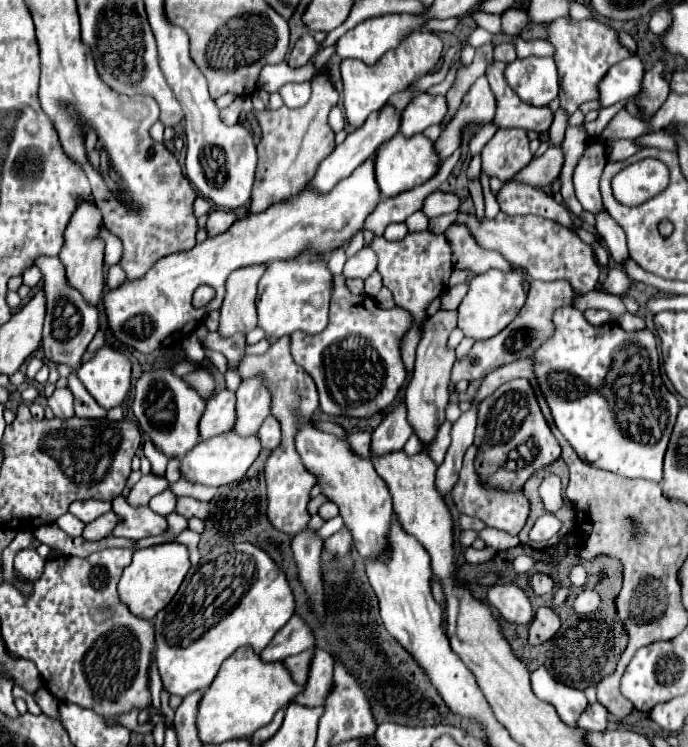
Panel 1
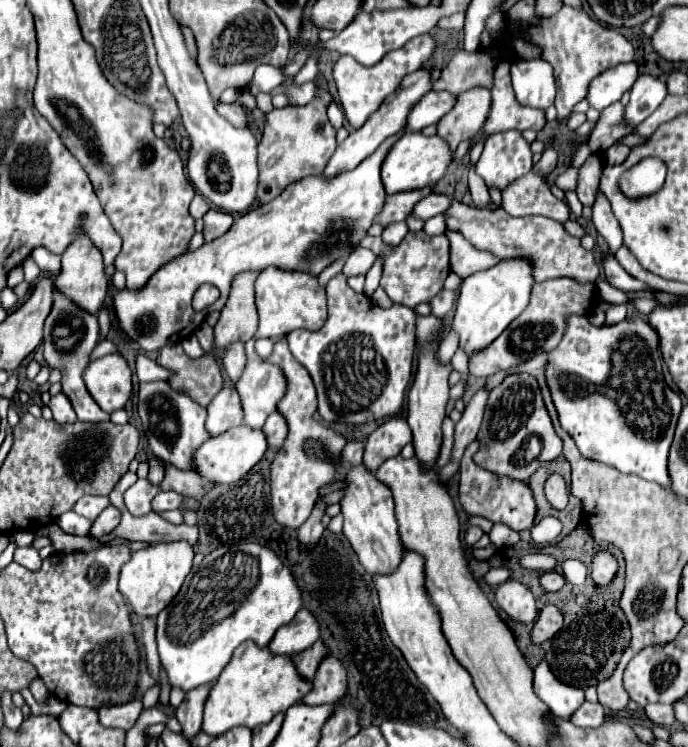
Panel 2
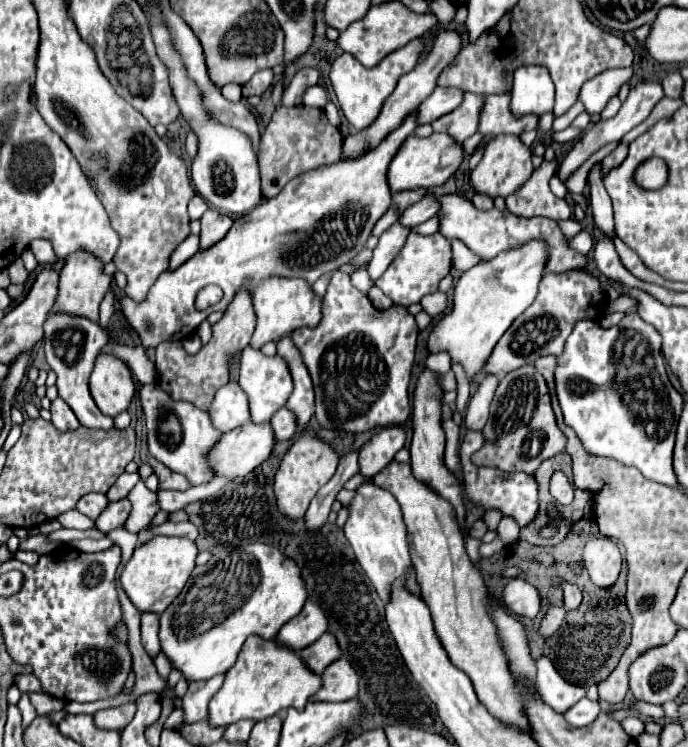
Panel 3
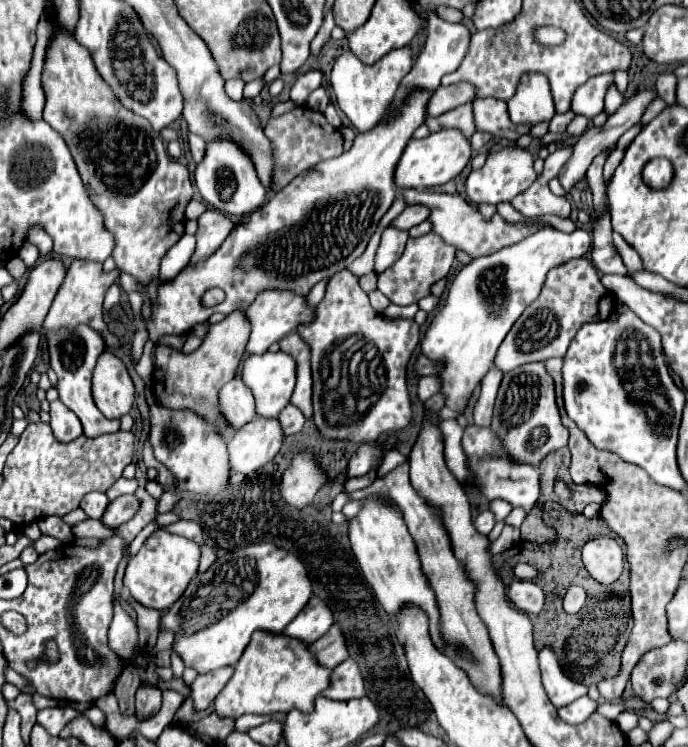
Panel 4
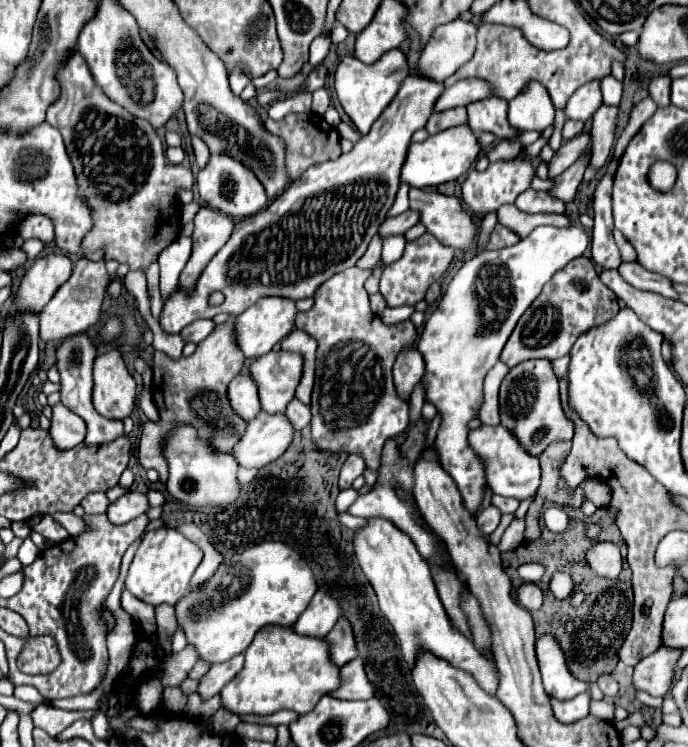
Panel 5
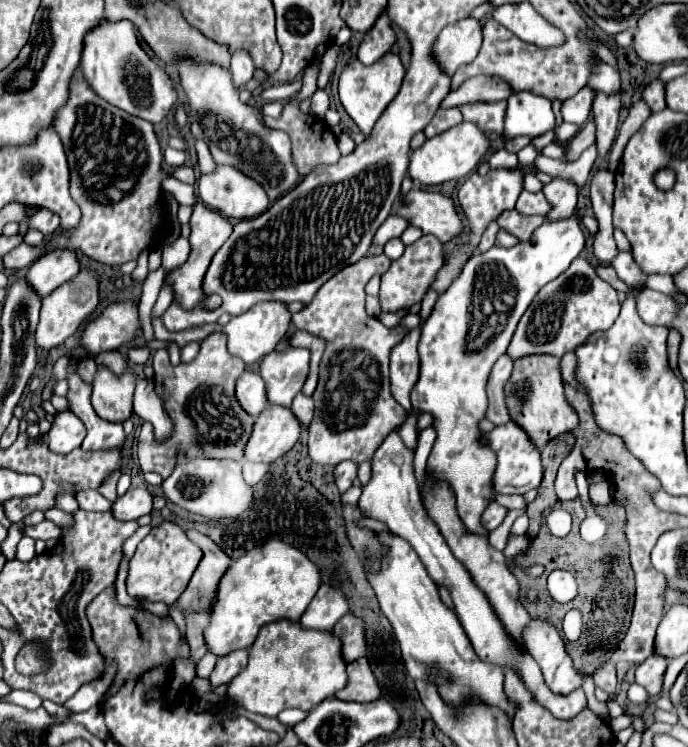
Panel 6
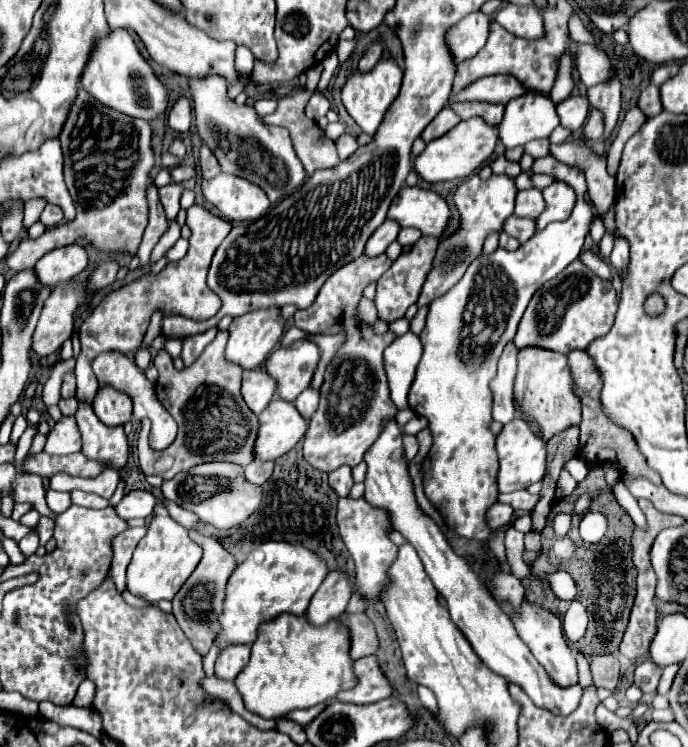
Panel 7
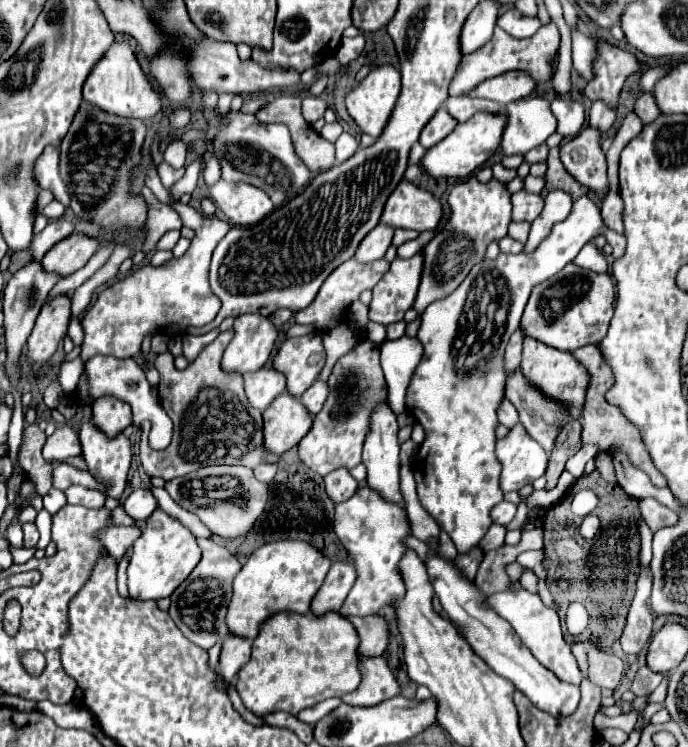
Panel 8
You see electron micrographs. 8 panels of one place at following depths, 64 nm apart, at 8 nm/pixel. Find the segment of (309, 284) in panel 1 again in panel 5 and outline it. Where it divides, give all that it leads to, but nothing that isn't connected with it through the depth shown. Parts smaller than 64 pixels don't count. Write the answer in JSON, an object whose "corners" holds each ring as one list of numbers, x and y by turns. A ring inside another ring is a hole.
{"corners":[[260,298,254,306,250,306,246,312,236,316,234,320,234,342,236,346,244,352,248,360,260,358,268,354,274,344,284,340,292,328,294,328,294,316,296,316,296,306,288,298]]}

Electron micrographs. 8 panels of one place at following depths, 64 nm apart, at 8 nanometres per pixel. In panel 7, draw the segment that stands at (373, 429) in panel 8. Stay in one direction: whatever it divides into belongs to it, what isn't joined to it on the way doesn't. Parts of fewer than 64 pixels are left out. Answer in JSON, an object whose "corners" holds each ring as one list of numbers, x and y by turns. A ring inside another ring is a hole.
{"corners":[[384,420,380,436,372,444,372,448,368,448,368,452,364,454,364,462,368,464,366,480,364,480,366,484,364,498,372,506,386,508,392,514,394,528,416,548,438,594,446,600,446,608,450,612,452,622,466,636,466,640,470,642,474,652,480,656,480,660,490,670,504,676,508,682,514,682,516,686,520,686,528,694,528,698,534,700,538,708,546,708,552,714,560,714,560,716,572,714,578,708,582,688,578,684,562,688,552,682,548,672,538,664,538,660,532,656,528,646,520,640,514,624,500,610,494,596,488,592,488,588,484,588,478,574,460,556,456,556,456,552,450,548,440,528,436,526,436,522,430,516,426,516,416,504,412,482,406,468,402,434,396,420]]}

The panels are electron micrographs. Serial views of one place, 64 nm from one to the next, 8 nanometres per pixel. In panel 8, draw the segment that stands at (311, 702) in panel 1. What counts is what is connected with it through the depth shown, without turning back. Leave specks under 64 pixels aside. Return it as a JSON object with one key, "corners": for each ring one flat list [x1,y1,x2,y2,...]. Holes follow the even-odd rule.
{"corners":[[366,658,360,662,360,672,362,672,362,682,360,686,342,696,346,704,352,706,376,706,388,698,394,698,400,694,400,684,390,670,388,662,380,658]]}

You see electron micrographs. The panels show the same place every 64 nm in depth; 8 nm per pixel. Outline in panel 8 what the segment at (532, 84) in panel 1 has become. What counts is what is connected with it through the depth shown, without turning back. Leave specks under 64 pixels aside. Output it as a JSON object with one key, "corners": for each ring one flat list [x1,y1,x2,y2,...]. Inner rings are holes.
{"corners":[[542,98,518,100,506,106,508,126,502,136,502,152,506,156,526,154,528,150,546,142,556,132,556,118,550,112,550,104]]}

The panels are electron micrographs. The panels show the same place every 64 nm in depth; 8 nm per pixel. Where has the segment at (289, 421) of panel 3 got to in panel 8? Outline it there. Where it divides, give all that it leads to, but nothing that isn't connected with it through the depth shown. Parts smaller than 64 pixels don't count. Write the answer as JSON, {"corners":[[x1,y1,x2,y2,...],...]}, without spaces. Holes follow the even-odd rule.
{"corners":[[316,380,316,382,300,396,300,400,302,400,302,404,304,404,312,414,316,414,316,412,324,406,328,394,330,394,328,382,326,382,326,380]]}

